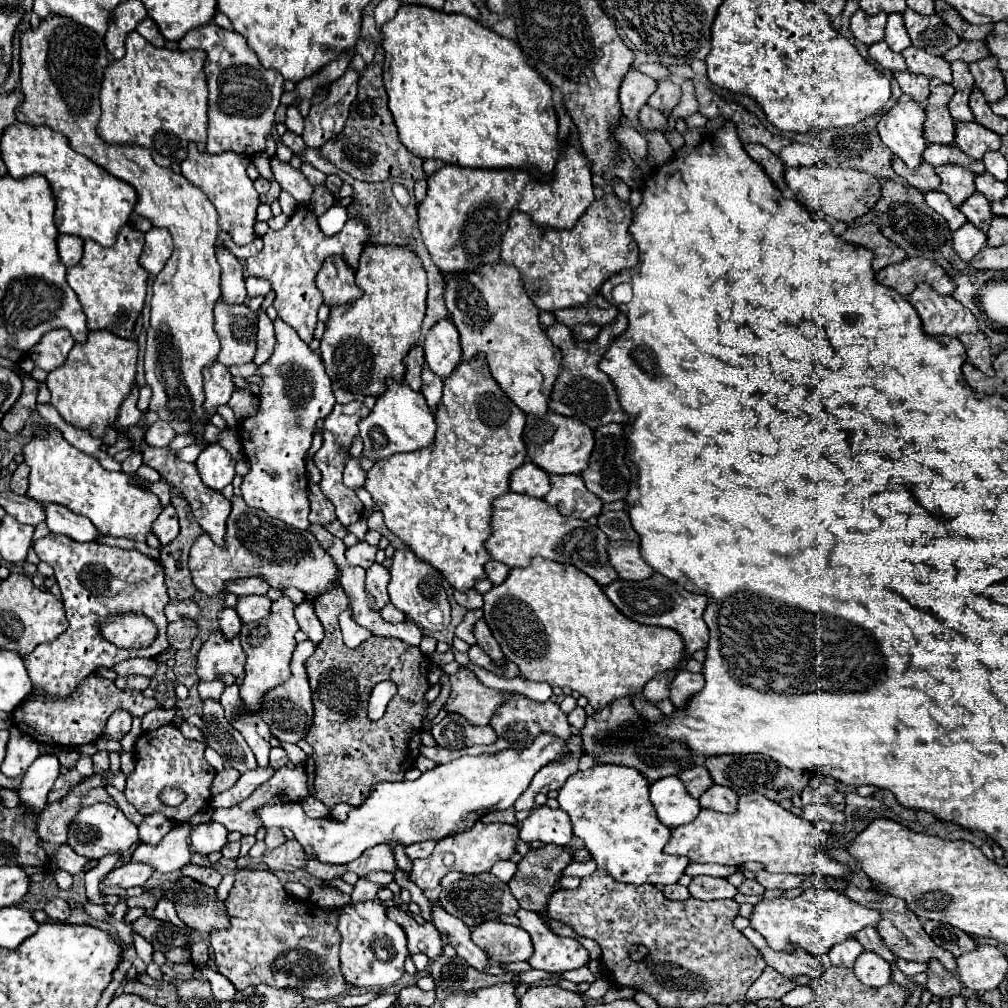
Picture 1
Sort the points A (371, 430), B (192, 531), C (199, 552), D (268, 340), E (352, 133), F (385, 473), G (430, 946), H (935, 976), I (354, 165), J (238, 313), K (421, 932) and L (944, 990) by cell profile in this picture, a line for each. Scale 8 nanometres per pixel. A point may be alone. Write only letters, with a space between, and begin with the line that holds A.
A
B
C
D
E I
F
G K
H L
J

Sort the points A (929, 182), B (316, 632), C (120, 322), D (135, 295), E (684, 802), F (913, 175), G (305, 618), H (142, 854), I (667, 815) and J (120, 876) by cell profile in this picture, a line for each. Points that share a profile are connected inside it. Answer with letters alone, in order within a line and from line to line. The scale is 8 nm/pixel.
A F
B G
C D
E I
H
J

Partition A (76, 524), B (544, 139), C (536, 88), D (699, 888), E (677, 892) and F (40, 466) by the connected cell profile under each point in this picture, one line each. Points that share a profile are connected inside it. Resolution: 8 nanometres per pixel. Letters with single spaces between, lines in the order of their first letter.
A
B C
D
E
F

